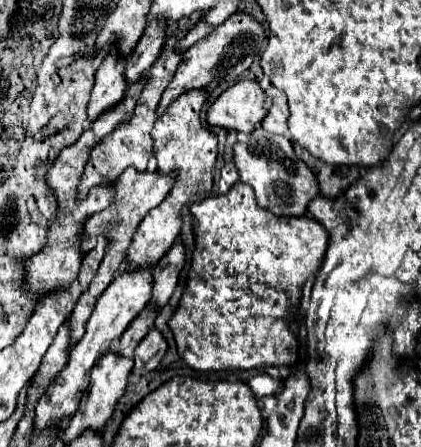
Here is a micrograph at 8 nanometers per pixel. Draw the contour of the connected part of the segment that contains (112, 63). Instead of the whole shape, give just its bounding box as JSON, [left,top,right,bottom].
[88,53,128,121]

